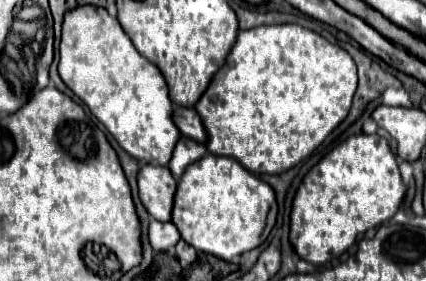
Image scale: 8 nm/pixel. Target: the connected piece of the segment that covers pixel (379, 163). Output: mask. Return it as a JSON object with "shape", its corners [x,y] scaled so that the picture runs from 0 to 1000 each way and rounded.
{"shape":[[[829,480],[711,630],[683,737],[678,858],[707,922],[758,943],[819,886],[843,829],[913,786],[946,694],[951,665],[908,502],[890,480]]]}

